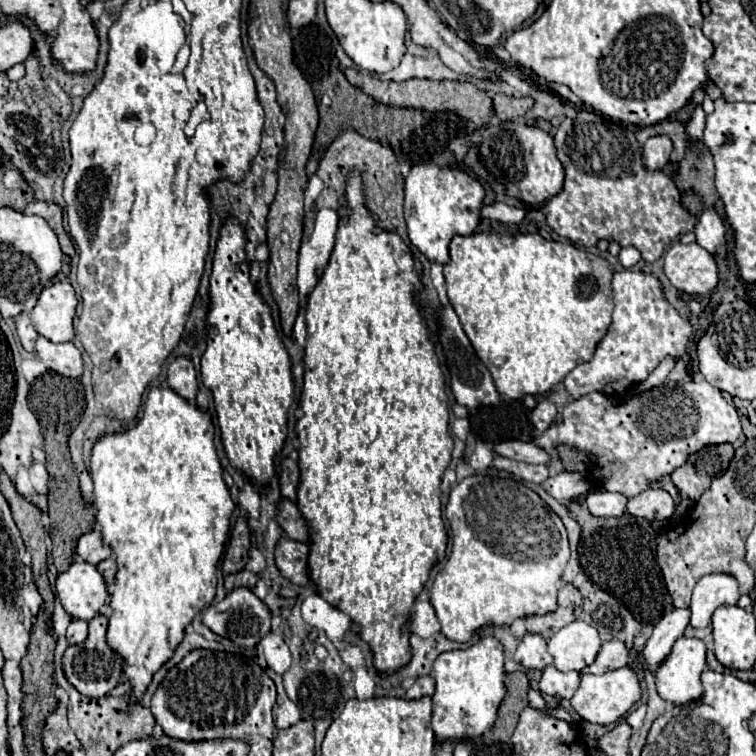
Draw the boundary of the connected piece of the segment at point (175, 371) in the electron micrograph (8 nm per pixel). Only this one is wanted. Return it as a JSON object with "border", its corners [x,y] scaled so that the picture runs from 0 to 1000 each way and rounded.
{"border":[[[233,474],[225,487],[222,487],[222,513],[233,516],[243,529],[257,532],[259,519],[262,519],[262,505],[259,505],[259,489],[251,474]]]}

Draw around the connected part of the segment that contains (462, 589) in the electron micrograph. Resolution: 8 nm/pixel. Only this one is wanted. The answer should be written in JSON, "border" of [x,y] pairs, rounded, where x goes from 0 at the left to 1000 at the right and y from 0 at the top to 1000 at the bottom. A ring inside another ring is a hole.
{"border":[[[627,627],[598,646],[590,685],[598,701],[598,733],[569,778],[569,799],[590,844],[619,849],[640,828],[675,828],[683,817],[735,807],[735,770],[754,738],[751,712],[743,688],[706,648],[680,632]]]}

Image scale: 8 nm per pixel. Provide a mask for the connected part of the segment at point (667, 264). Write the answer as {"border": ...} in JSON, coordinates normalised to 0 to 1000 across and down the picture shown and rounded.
{"border":[[[892,320],[878,339],[878,360],[892,381],[907,389],[937,389],[950,376],[950,354],[929,325],[921,320]]]}

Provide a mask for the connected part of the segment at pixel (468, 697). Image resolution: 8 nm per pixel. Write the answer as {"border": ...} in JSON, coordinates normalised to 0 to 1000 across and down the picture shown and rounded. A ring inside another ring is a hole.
{"border":[[[638,844],[619,860],[587,862],[574,873],[571,894],[577,899],[577,915],[571,918],[571,966],[579,984],[590,979],[622,979],[651,963],[659,934],[669,918],[667,860],[656,844]]]}

